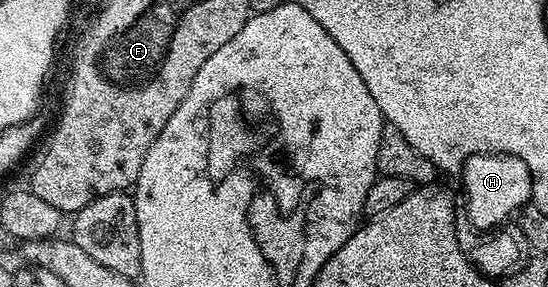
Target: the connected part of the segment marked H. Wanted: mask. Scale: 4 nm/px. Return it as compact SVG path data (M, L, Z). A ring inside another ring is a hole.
M486 152L470 155L463 164L460 179L464 182L464 203L468 210L468 220L479 231L503 225L508 218L507 214L514 211L517 213L532 198L531 171L528 170L527 163L516 155Z

